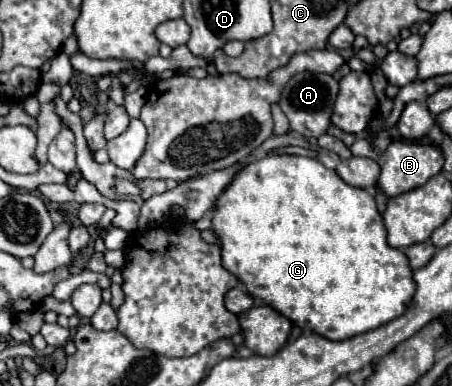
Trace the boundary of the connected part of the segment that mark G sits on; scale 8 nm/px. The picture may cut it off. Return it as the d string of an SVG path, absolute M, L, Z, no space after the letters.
M276 154L276 156L264 156L262 160L256 160L248 166L244 166L236 174L232 184L218 198L218 204L216 204L216 210L214 210L214 216L212 216L212 228L214 228L214 232L216 232L216 236L220 238L220 244L222 244L222 264L224 264L224 268L228 272L232 272L246 286L250 296L264 300L264 304L278 310L282 316L292 320L302 330L316 332L316 334L320 334L328 340L346 340L346 338L352 338L354 334L374 330L374 328L386 324L388 320L394 320L394 318L402 316L406 306L412 302L412 296L414 296L414 290L416 290L414 272L410 268L410 262L408 262L406 254L398 248L388 246L386 228L384 228L382 216L376 208L374 196L364 188L348 186L334 170L326 168L316 158Z

